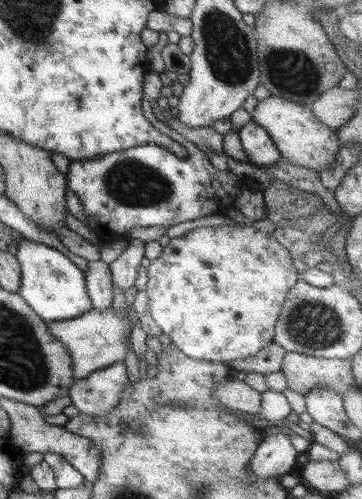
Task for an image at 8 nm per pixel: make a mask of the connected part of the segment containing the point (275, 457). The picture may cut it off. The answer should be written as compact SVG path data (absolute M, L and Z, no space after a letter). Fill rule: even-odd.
M276 433L264 438L248 462L248 473L256 477L281 477L288 474L299 452L292 445L290 435Z

